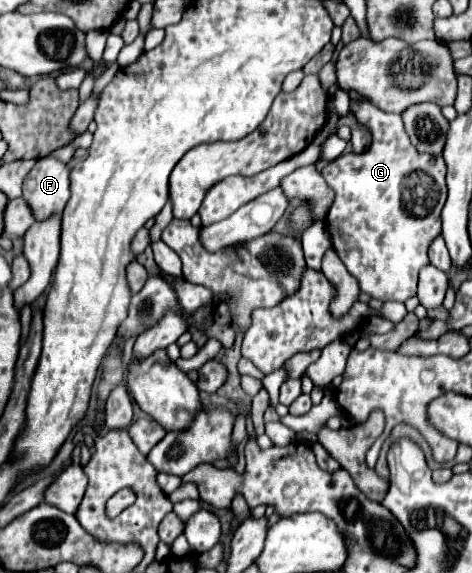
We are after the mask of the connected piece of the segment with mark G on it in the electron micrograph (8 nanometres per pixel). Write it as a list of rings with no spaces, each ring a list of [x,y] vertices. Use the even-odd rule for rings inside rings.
[[[350,103],[350,109],[354,113],[354,117],[358,119],[358,123],[366,125],[372,133],[372,143],[366,151],[362,153],[346,153],[346,155],[340,155],[338,159],[334,159],[332,163],[328,163],[324,169],[322,169],[322,175],[324,179],[328,181],[328,185],[336,191],[336,201],[332,203],[328,215],[326,215],[326,225],[328,225],[328,231],[330,231],[330,237],[332,237],[332,247],[336,251],[336,255],[342,259],[342,263],[346,265],[346,269],[350,271],[350,275],[354,275],[358,279],[358,285],[360,285],[360,291],[362,293],[368,293],[372,299],[380,299],[380,301],[406,301],[410,297],[416,295],[416,285],[418,285],[418,271],[428,265],[428,247],[430,243],[440,235],[440,213],[442,213],[442,207],[446,203],[446,163],[442,159],[442,155],[428,155],[428,153],[420,153],[412,147],[406,131],[404,131],[404,125],[402,125],[402,117],[396,115],[396,113],[384,113],[380,109],[376,109],[372,103]]]

